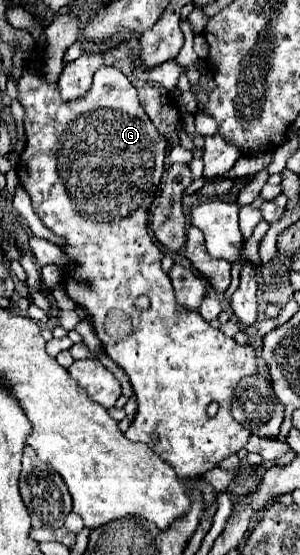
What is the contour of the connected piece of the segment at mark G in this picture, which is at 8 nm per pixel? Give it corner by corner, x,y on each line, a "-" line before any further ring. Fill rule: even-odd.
33,61
33,63
27,63
25,69
23,69
23,75
21,75
21,81
17,83
17,89
19,89
19,103
25,107
27,115
25,115
25,135
27,135
27,145
23,149
23,153
19,155
19,163
17,163
17,175
19,175
19,181
21,185
25,187
25,191
29,193
31,201
33,201
33,209
35,213
41,217
41,221
57,235
57,237
63,237
65,239
65,245
61,247
63,249
63,255
71,261
67,267
65,267
65,277
71,279
71,281
65,281
65,293
67,297
83,311
89,313
89,321
95,329
95,335
99,337
99,341
103,343
103,349
105,353
127,373
129,381
131,381
131,387
133,387
133,393
137,397
137,415
131,423
131,427
127,429
125,437
131,439
131,441
141,441
141,443
149,443
151,449
163,459
167,461
177,473
179,477
201,477
205,471
213,469
221,459
229,457
231,453
237,453
241,447
245,447
247,439
249,439
249,431
239,425
239,421
233,419
231,415
231,403
233,403
233,391
237,387
237,383
243,379
243,377
249,377
249,375
255,375
257,373
257,351
255,347
251,345
239,345
233,337
227,337
223,335
219,329
213,329
197,311
189,311
189,309
183,309
177,299
175,299
175,293
173,293
173,285
171,285
171,279
169,275
161,269
161,259
163,259
163,251
159,247
159,243
155,241
155,237
149,233
149,227
147,227
147,215
149,215
149,207
151,203
155,201
157,197
157,189
159,189
159,181
161,181
161,175
163,175
163,161
165,161
165,151
167,151
167,141
165,137
157,131
157,127
149,121
147,113
141,109
139,105
139,99
137,99
137,89
131,85
131,81
115,67
103,67
103,81
99,81
99,87
91,87
87,97
79,97
75,101
65,101
61,99
59,95
59,87
55,81
47,81
47,77
41,73
39,69
39,61
-
139,295
147,295
149,301
151,301
151,307
141,311
135,307
135,297
-
211,401
217,401
219,403
219,413
215,417
207,417
207,405

